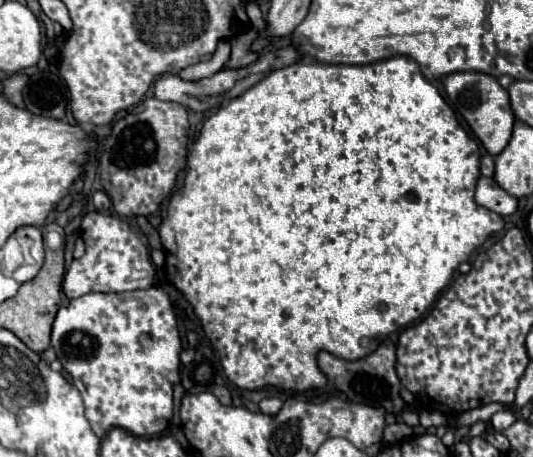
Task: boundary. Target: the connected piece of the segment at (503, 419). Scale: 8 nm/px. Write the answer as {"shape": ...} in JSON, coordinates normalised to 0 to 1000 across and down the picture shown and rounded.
{"shape":[[[936,899],[936,904],[929,904],[929,908],[921,912],[921,930],[925,930],[932,943],[951,939],[951,934],[962,930],[966,921],[970,921],[970,912],[966,912],[959,899]]]}

